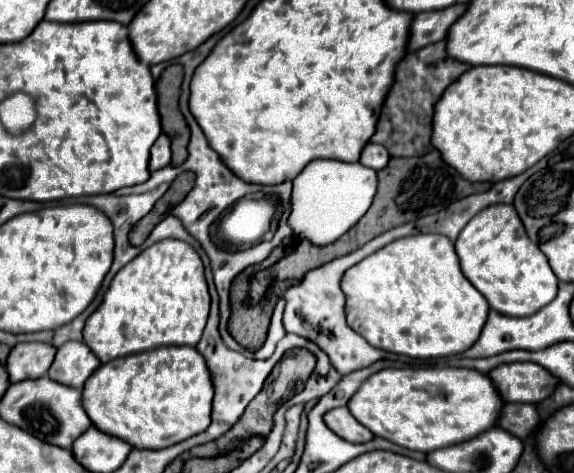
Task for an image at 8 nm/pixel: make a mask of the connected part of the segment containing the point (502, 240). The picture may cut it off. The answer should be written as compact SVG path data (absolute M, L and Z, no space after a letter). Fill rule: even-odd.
M512 205L482 209L460 231L454 247L466 279L486 297L490 309L502 315L534 315L558 293L558 277L550 269L546 255L528 239Z

